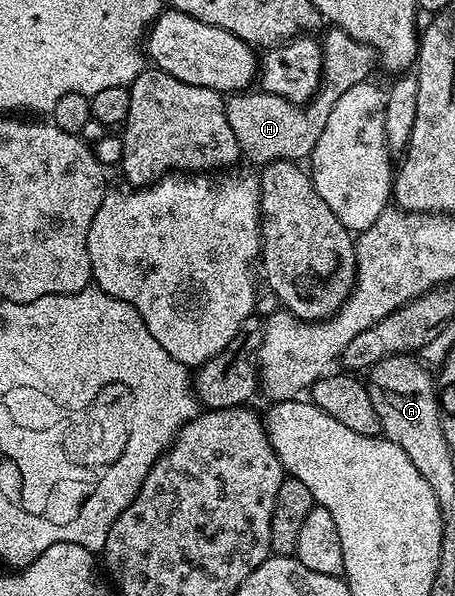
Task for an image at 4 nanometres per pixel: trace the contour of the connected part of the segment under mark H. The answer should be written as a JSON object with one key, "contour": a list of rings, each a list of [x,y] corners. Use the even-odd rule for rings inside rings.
{"contour":[[[329,26],[323,32],[322,54],[324,56],[324,78],[316,92],[316,98],[309,99],[306,105],[297,105],[282,97],[270,94],[263,89],[249,89],[243,93],[227,96],[224,108],[226,121],[234,129],[234,141],[238,141],[240,154],[245,160],[263,165],[274,161],[304,161],[322,136],[335,102],[351,86],[365,82],[372,70],[377,70],[376,48],[350,37],[341,27]],[[328,30],[328,32],[326,32]]]}

